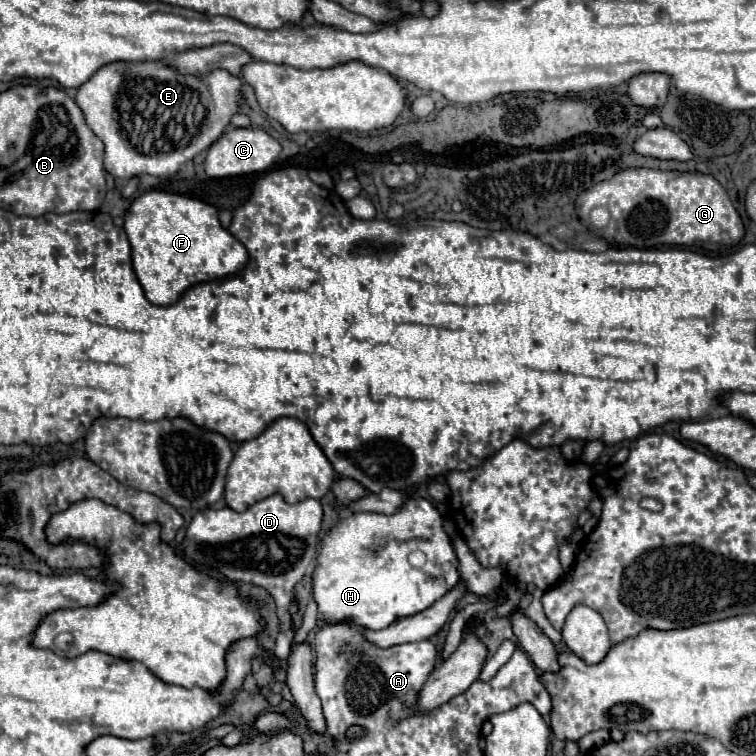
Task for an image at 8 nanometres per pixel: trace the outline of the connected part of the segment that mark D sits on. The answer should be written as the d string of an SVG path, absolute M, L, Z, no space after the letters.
M277 493L259 501L257 505L251 505L243 513L237 513L231 507L199 511L191 519L185 533L185 541L181 543L179 555L191 565L201 565L219 571L229 581L253 583L271 593L279 617L279 635L272 654L279 665L287 661L291 653L293 629L289 605L293 603L295 585L303 579L305 571L315 561L321 519L323 509L317 499L305 499L295 505L289 505Z

